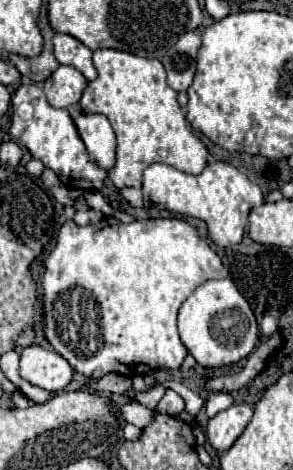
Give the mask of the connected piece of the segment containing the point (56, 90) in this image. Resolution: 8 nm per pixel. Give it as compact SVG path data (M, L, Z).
M60 65L44 81L44 93L52 107L68 109L68 107L78 105L86 85L88 85L88 81L84 79L84 75L78 69L70 67L70 65Z

